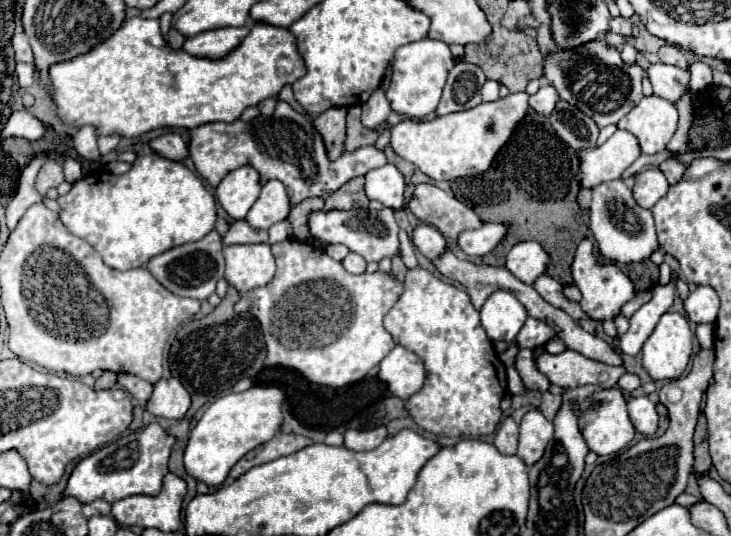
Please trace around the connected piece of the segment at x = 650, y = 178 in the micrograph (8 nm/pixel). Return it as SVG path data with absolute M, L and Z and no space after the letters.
M649 168L643 170L635 176L635 186L633 186L633 196L641 208L653 208L659 198L663 198L669 190L667 178L659 168Z

